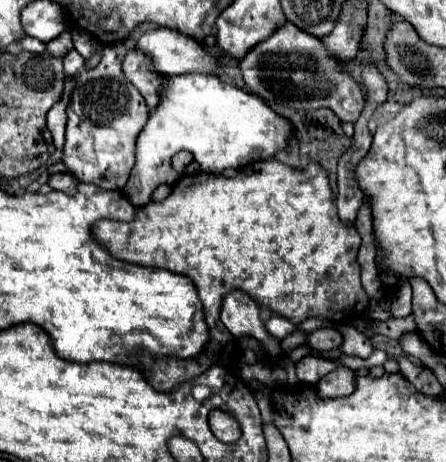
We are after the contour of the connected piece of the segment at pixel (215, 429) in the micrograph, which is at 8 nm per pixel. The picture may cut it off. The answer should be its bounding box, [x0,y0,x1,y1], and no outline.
[209,410,241,442]

